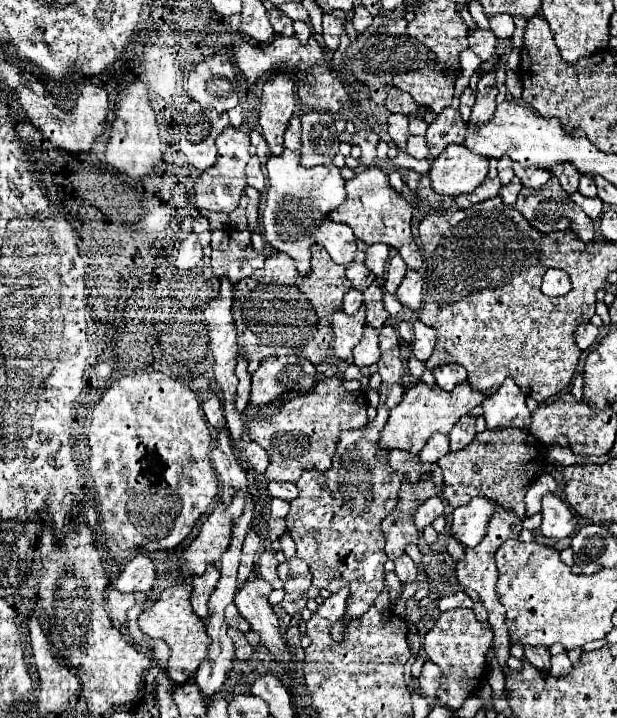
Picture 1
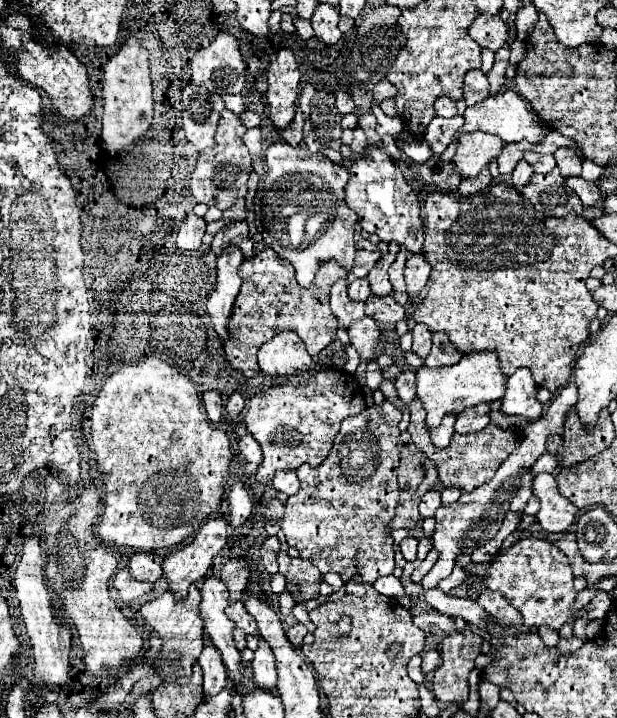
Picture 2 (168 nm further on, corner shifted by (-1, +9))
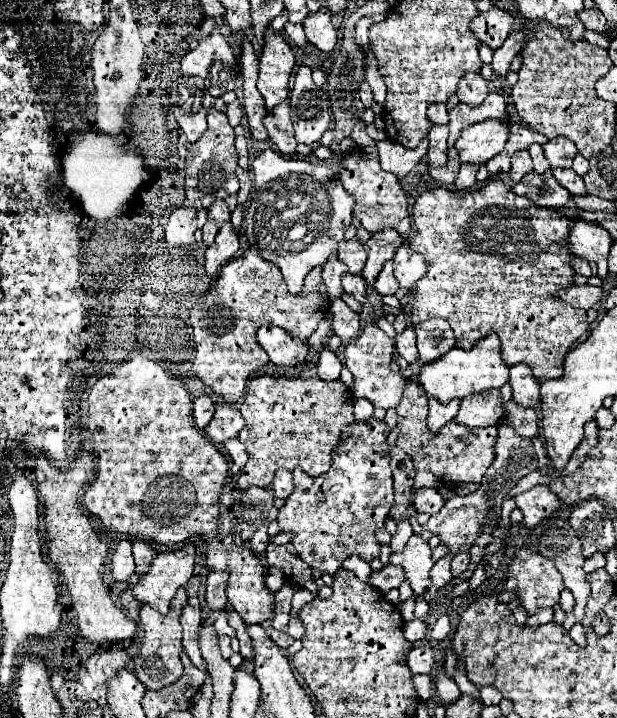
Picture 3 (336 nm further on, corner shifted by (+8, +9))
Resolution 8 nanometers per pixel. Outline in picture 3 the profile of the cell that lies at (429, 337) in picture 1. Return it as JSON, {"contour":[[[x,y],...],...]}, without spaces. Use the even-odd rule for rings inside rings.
{"contour":[[[408,326],[402,334],[396,336],[396,350],[406,358],[408,364],[414,364],[418,360],[416,340],[414,340],[414,328],[412,326]]]}

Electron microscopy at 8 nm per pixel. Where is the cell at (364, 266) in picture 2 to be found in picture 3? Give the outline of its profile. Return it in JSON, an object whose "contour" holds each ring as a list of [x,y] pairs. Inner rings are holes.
{"contour":[[[342,240],[338,248],[338,258],[348,266],[350,274],[360,274],[366,264],[364,246],[358,240]]]}

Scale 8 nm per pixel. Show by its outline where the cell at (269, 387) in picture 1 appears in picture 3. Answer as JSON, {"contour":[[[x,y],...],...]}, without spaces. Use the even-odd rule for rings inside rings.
{"contour":[[[274,324],[258,330],[258,344],[270,356],[270,362],[282,368],[294,368],[308,356],[308,342],[294,340],[286,330]]]}

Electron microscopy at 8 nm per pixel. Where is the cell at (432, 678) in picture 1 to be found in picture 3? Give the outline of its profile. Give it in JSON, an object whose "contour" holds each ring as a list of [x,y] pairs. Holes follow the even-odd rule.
{"contour":[[[414,646],[408,654],[408,666],[414,674],[430,674],[434,666],[434,656],[428,646]]]}

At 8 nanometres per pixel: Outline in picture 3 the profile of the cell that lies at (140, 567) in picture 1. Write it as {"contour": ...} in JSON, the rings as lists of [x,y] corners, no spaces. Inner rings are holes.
{"contour":[[[134,540],[132,544],[132,552],[134,552],[134,560],[136,560],[136,572],[140,576],[144,576],[152,564],[152,560],[156,558],[156,550],[150,548],[148,542],[142,540]]]}

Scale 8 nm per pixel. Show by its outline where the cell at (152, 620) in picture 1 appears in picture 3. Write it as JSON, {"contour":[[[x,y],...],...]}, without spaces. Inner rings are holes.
{"contour":[[[178,588],[176,598],[172,600],[170,612],[160,614],[150,606],[142,606],[142,626],[144,626],[144,638],[142,638],[142,648],[140,654],[134,660],[134,670],[136,678],[150,690],[160,690],[172,682],[176,682],[182,676],[182,662],[180,662],[180,652],[182,652],[182,626],[180,626],[180,614],[184,606],[188,604],[188,594],[184,588]]]}

